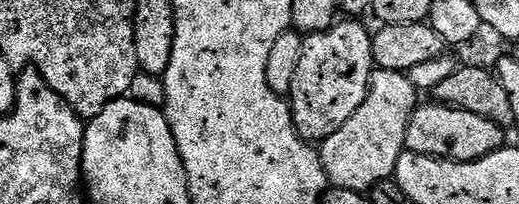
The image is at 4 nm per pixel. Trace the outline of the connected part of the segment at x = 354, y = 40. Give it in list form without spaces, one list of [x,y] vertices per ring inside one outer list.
[[[344,18],[324,32],[310,33],[303,41],[301,63],[297,65],[297,74],[293,78],[293,86],[289,93],[291,105],[291,122],[304,142],[322,142],[337,134],[353,114],[357,114],[357,106],[365,102],[367,91],[371,85],[371,73],[376,71],[371,45],[372,33],[355,18]]]

